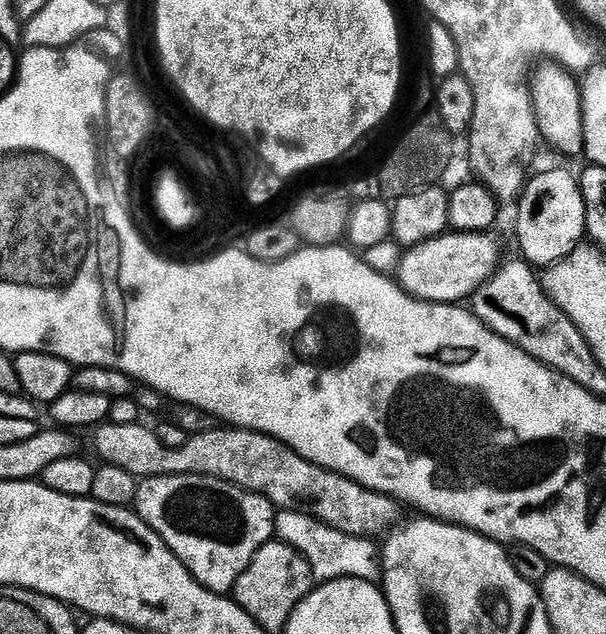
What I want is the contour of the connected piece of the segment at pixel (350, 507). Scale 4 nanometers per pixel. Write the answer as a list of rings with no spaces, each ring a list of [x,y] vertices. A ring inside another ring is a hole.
[[[138,422],[131,426],[119,426],[118,424],[104,423],[92,429],[93,448],[97,451],[96,459],[101,464],[119,466],[119,470],[127,470],[127,474],[138,478],[151,476],[214,476],[216,480],[222,480],[233,484],[236,488],[242,488],[244,492],[254,492],[260,496],[266,496],[274,509],[295,512],[304,512],[335,530],[347,533],[351,536],[362,537],[367,534],[380,510],[384,497],[369,488],[362,487],[345,475],[339,475],[335,471],[319,467],[303,458],[295,450],[291,450],[283,442],[271,438],[262,432],[252,432],[246,428],[234,428],[232,426],[217,426],[221,428],[209,428],[206,432],[193,432],[183,446],[172,448],[163,446],[159,442],[156,431],[152,427],[144,428],[144,423]]]

